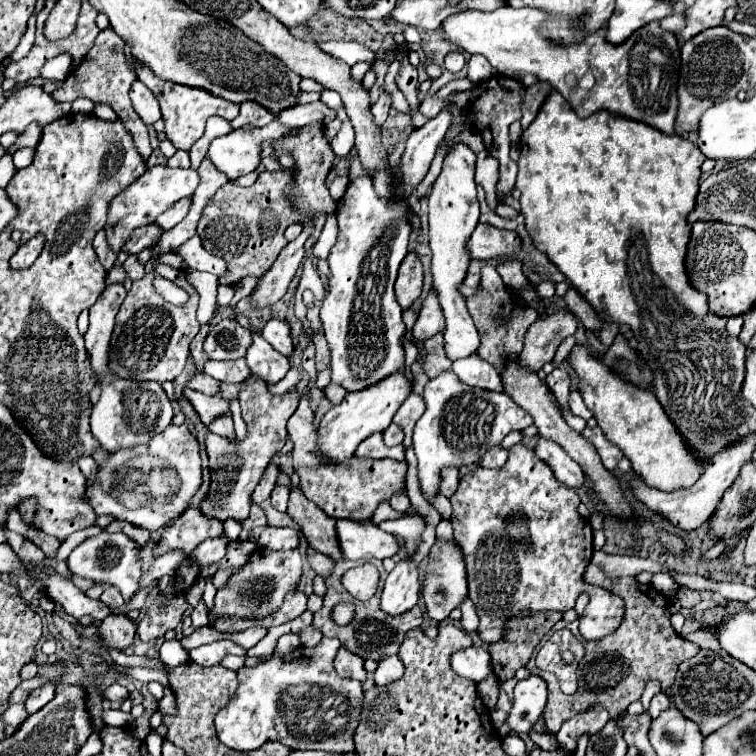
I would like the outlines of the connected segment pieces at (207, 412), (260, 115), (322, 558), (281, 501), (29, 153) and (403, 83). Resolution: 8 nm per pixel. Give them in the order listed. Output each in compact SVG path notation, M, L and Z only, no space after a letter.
M185 388L183 394L195 406L195 410L201 416L201 422L205 426L209 426L217 416L223 416L223 414L231 412L229 400L225 400L223 396L205 396L205 394L201 394L197 390L191 390L191 388Z
M243 102L239 116L231 122L231 126L233 128L241 128L243 124L253 124L253 126L261 128L261 126L273 122L273 120L275 120L275 116L271 112L265 112L265 108L261 108L261 104Z
M313 548L307 550L307 560L309 560L311 568L313 568L319 576L323 576L323 578L327 578L327 576L333 572L333 568L335 568L335 562L333 562L329 556L325 556L325 554L321 554L321 552L315 552Z
M275 486L271 492L271 506L279 512L285 512L287 500L289 500L289 488L287 486Z
M19 148L15 154L13 154L13 162L15 162L15 168L21 170L25 166L29 166L33 162L33 154L35 150L33 148Z
M407 56L401 62L401 70L396 78L397 86L405 94L405 97L411 109L417 109L420 106L418 100L418 72L417 68L412 66Z

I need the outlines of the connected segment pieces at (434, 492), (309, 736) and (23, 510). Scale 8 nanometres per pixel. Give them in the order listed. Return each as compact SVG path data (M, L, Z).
M449 370L429 380L425 386L427 410L419 418L413 432L413 448L419 458L419 484L427 498L439 496L441 468L467 466L477 462L489 448L497 446L511 430L531 426L531 416L513 404L505 392L485 392L469 388Z
M323 638L319 646L309 648L309 654L303 646L289 654L273 654L271 660L263 666L241 668L239 688L235 698L217 714L215 726L219 740L233 750L255 750L265 740L279 740L291 750L325 750L325 752L353 752L353 732L357 730L357 720L361 720L361 700L363 686L357 680L337 676L333 660L339 650L339 642L333 638Z
M25 500L25 504L21 504L21 508L17 508L21 518L29 524L29 528L39 530L37 526L33 526L33 516L37 516L37 500Z

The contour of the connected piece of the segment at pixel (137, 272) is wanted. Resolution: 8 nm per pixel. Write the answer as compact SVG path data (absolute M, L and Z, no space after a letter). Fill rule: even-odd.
M130 254L127 260L125 260L123 268L131 276L131 280L137 280L137 278L145 276L144 266L137 260L137 254Z

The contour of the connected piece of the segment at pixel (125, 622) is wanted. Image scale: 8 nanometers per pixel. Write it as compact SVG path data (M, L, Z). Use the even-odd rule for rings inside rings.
M111 614L101 622L99 632L109 646L123 650L133 642L133 636L137 630L135 626L137 624L127 614Z

